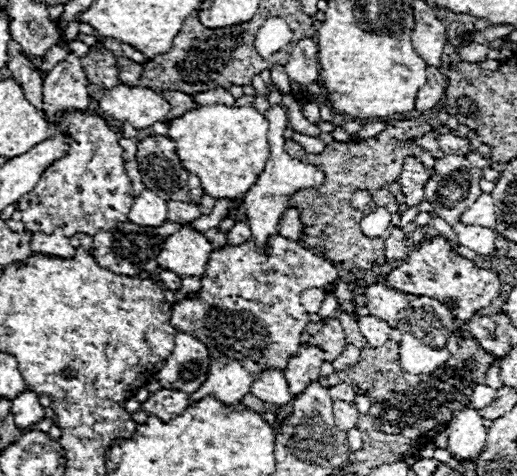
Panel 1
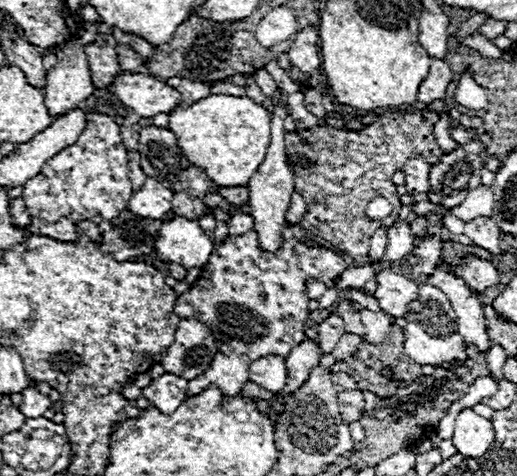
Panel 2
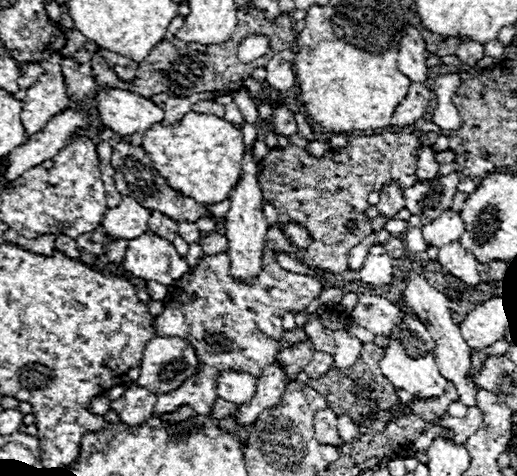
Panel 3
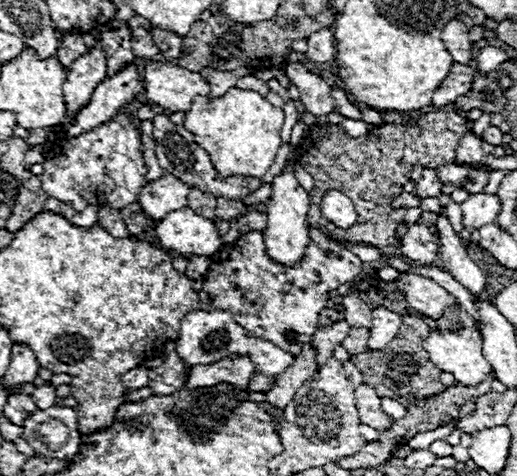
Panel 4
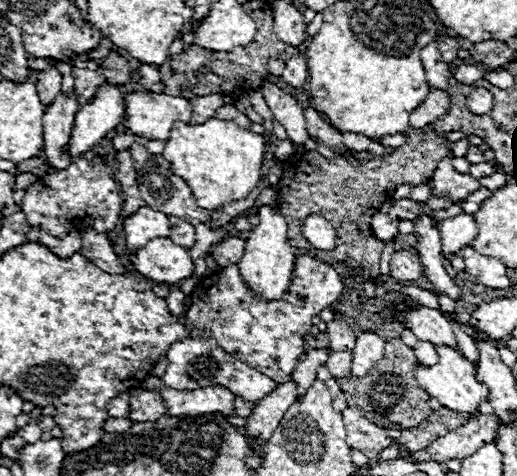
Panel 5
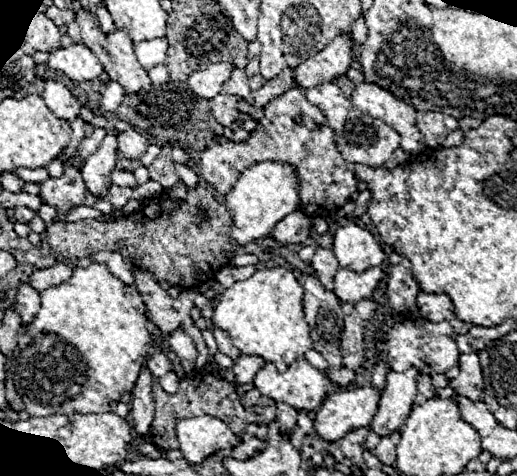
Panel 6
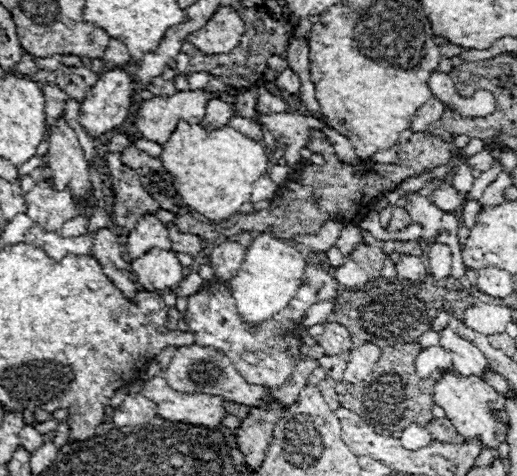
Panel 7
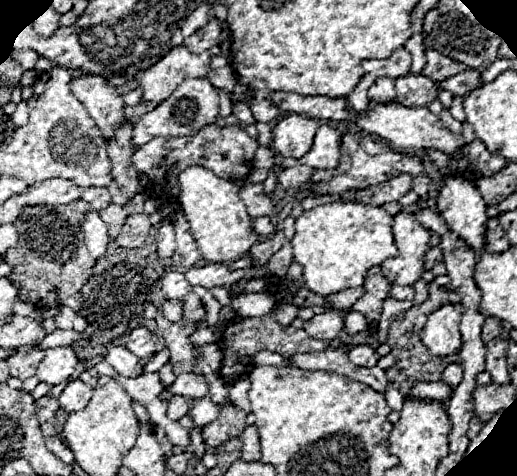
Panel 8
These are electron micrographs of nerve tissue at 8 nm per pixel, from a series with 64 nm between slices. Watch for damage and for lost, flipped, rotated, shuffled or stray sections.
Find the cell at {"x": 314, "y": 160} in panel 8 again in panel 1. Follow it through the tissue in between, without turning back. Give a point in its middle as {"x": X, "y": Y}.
{"x": 149, "y": 210}

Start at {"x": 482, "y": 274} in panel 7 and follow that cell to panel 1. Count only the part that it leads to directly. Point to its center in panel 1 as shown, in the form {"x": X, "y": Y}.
{"x": 482, "y": 240}

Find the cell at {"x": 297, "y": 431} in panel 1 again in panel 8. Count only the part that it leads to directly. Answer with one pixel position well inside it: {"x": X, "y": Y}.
{"x": 59, "y": 139}

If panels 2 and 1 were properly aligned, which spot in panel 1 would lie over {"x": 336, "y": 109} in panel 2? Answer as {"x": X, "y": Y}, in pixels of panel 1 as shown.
{"x": 333, "y": 122}

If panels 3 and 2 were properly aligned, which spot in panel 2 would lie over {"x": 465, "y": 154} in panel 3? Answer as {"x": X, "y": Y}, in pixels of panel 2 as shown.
{"x": 488, "y": 134}

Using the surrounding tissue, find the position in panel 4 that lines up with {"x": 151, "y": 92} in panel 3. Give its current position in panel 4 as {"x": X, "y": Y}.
{"x": 193, "y": 65}

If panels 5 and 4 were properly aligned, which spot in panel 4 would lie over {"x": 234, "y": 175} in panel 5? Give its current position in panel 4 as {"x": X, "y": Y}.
{"x": 254, "y": 150}

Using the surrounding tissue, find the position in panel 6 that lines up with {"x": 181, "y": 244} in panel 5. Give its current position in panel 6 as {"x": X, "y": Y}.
{"x": 329, "y": 258}

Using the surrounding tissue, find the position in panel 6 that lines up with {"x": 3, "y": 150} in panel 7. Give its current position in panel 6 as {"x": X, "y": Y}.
{"x": 453, "y": 417}

